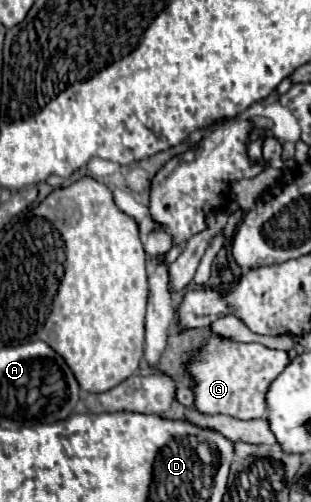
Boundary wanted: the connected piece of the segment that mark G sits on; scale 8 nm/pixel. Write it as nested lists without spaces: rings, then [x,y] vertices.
[[[211,334],[199,360],[189,366],[195,378],[195,408],[203,414],[229,414],[233,418],[263,418],[267,408],[267,390],[287,366],[287,352],[269,350],[263,344],[241,344]]]

